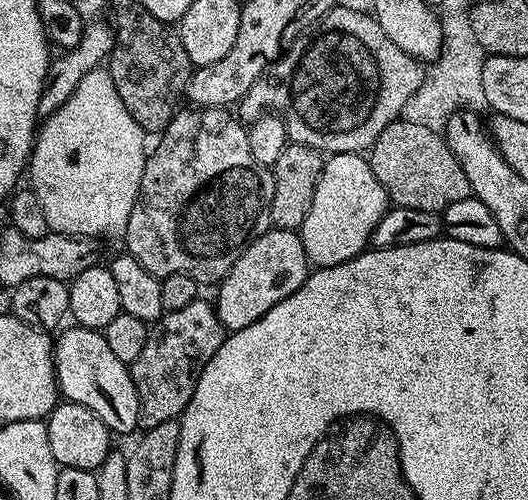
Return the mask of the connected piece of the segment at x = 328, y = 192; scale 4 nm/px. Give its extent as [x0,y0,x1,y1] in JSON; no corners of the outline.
[298,153,389,269]

